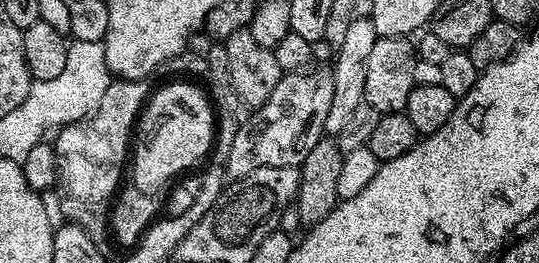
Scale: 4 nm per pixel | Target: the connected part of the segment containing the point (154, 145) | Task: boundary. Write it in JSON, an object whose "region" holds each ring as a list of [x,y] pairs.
{"region":[[[173,83],[177,84],[165,84],[150,95],[135,125],[135,139],[131,144],[131,184],[144,192],[156,193],[157,188],[163,187],[172,176],[196,169],[210,155],[215,144],[214,105],[210,97],[205,97],[196,83]]]}

